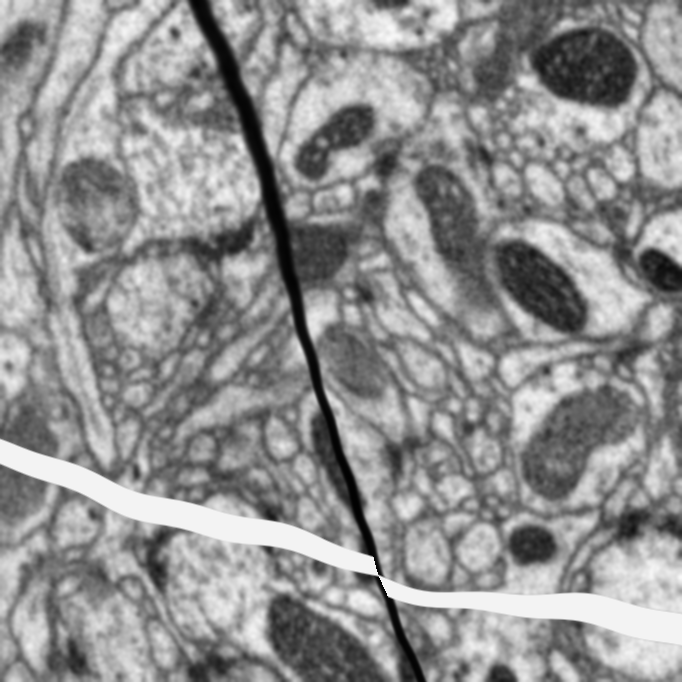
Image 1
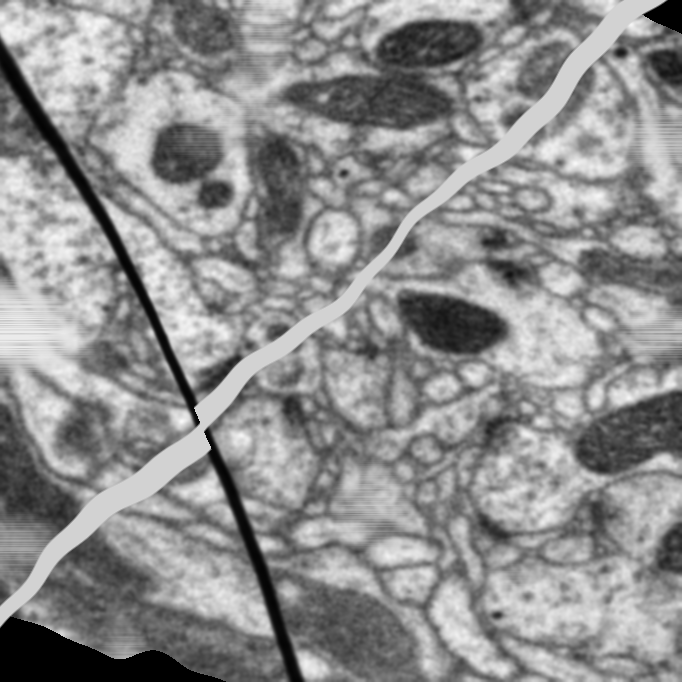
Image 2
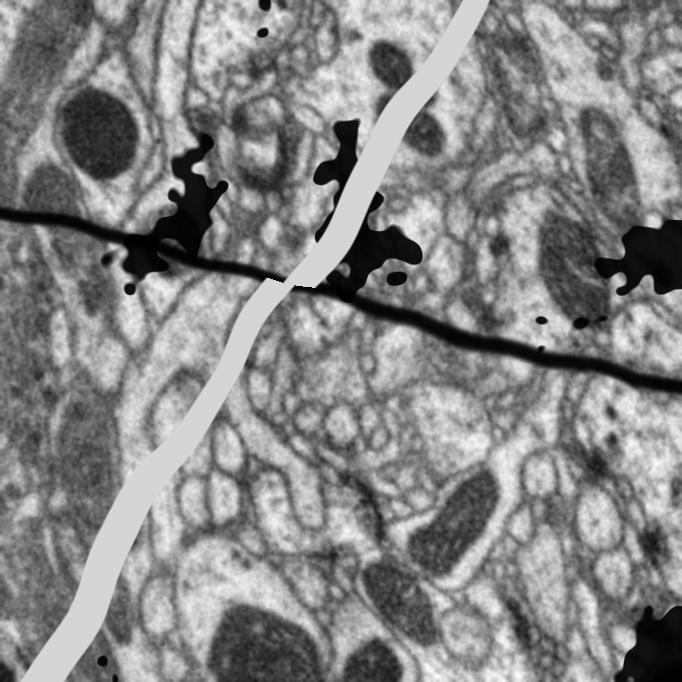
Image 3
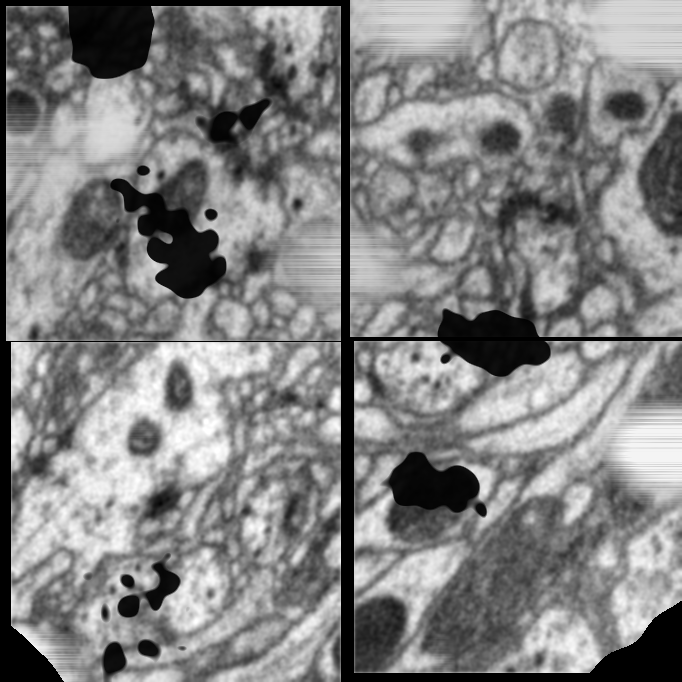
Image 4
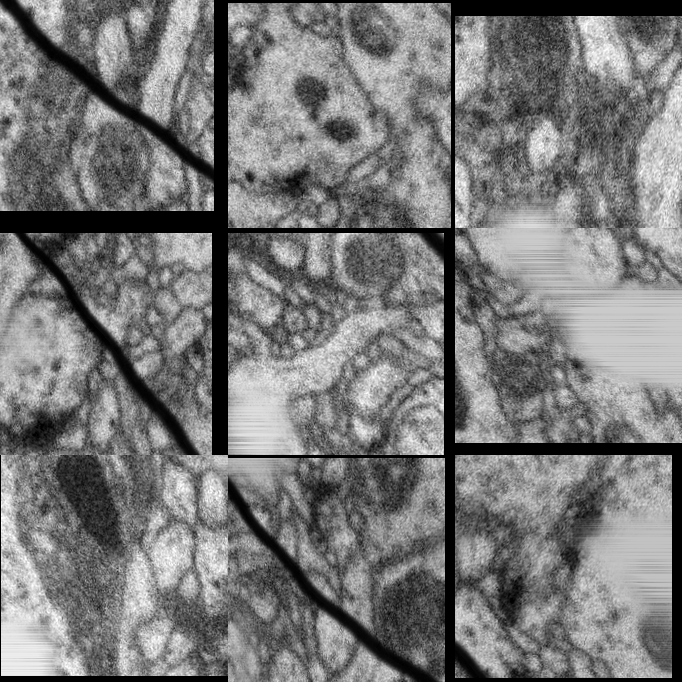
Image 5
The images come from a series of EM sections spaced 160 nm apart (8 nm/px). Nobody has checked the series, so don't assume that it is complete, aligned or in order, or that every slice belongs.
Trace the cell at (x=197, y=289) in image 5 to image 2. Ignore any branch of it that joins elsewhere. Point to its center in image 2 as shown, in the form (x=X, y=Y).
(x=333, y=237)

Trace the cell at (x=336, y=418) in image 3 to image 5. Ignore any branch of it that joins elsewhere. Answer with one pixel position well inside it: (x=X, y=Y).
(x=289, y=255)

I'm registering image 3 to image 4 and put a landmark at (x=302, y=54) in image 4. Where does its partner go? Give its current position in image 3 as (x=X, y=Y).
(x=635, y=455)

